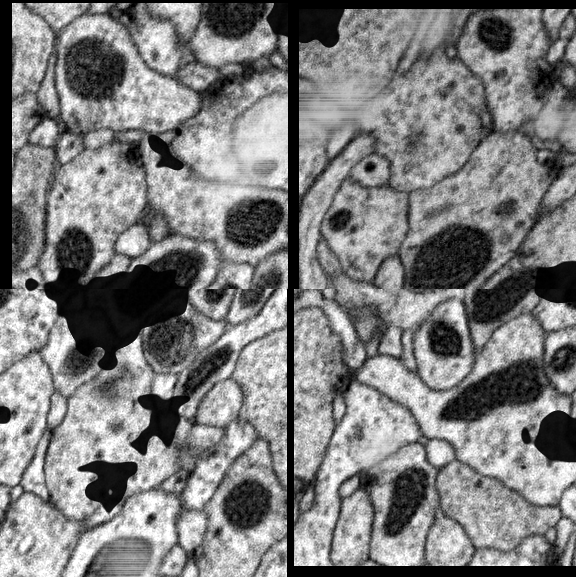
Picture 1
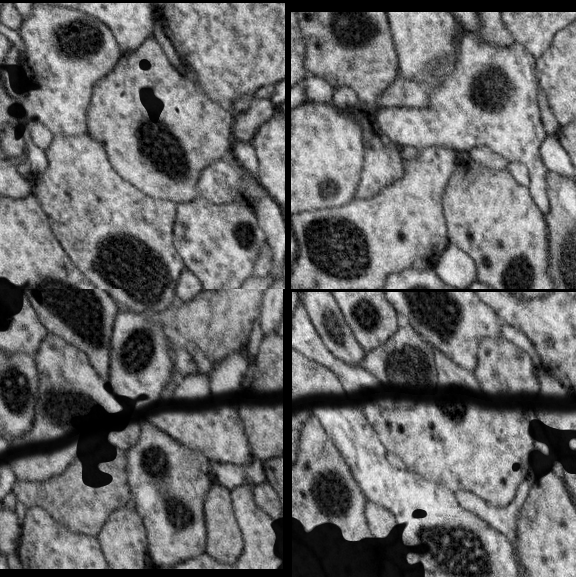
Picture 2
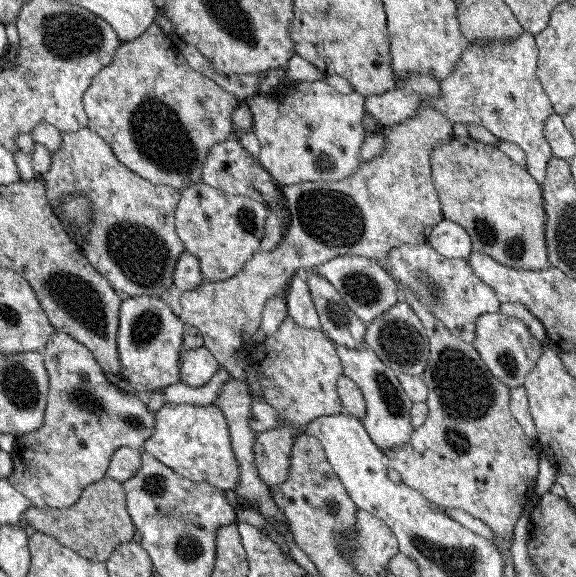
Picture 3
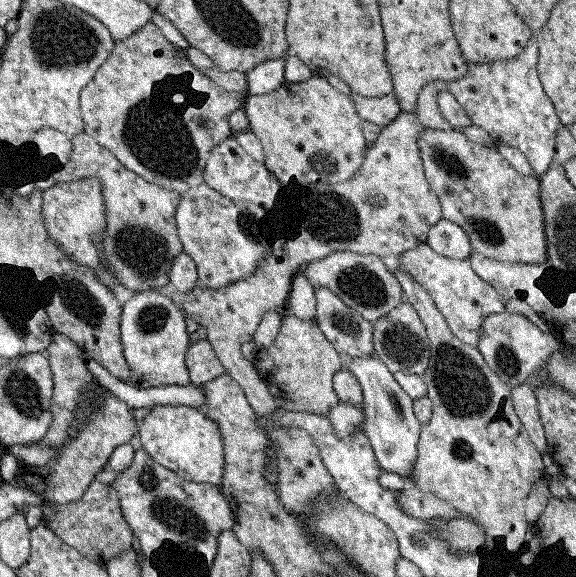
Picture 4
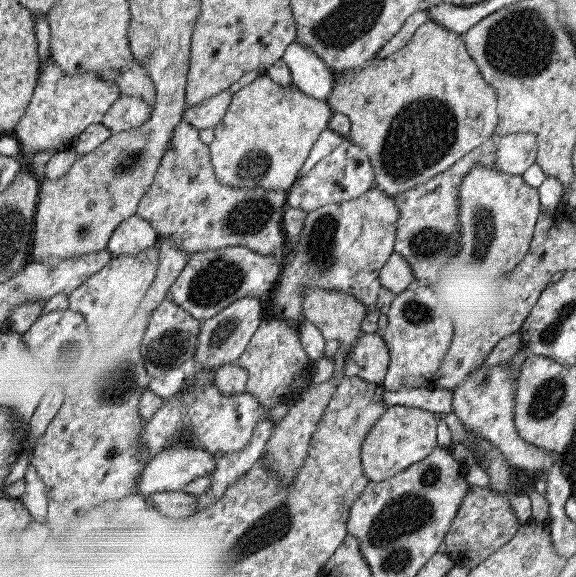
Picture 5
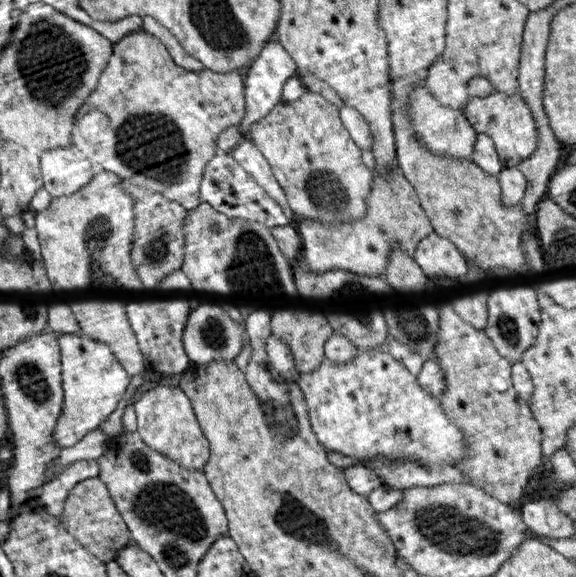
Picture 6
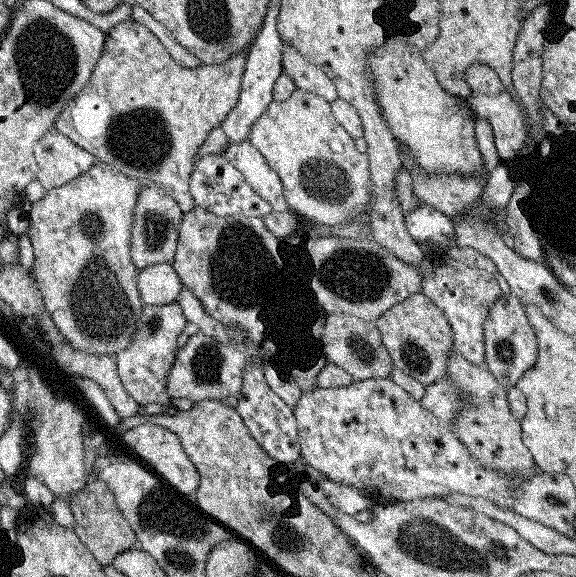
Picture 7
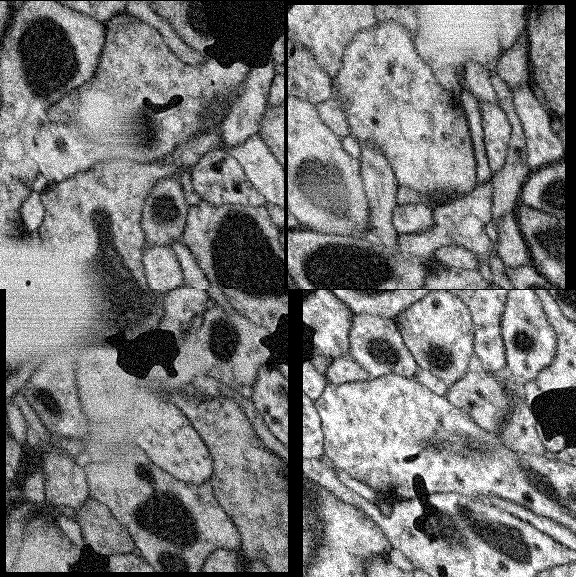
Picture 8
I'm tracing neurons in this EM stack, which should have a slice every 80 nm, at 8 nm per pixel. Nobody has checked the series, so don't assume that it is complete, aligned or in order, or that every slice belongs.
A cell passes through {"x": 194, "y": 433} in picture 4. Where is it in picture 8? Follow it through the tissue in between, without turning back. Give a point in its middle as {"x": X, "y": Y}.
{"x": 159, "y": 428}

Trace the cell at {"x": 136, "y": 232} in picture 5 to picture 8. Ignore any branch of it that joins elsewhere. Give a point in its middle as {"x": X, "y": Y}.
{"x": 406, "y": 219}

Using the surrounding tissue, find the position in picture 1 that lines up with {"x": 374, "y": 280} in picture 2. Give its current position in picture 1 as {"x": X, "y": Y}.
{"x": 217, "y": 251}

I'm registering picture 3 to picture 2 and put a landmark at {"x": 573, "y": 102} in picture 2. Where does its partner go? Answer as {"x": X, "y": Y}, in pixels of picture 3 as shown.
{"x": 570, "y": 79}

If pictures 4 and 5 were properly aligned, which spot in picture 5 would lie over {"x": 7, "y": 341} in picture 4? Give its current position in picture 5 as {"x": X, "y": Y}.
{"x": 568, "y": 341}

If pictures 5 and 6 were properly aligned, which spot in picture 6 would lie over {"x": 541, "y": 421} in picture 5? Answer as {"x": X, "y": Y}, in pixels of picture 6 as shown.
{"x": 33, "y": 403}

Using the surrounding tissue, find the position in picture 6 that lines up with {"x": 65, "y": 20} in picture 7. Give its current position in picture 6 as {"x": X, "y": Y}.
{"x": 70, "y": 26}

